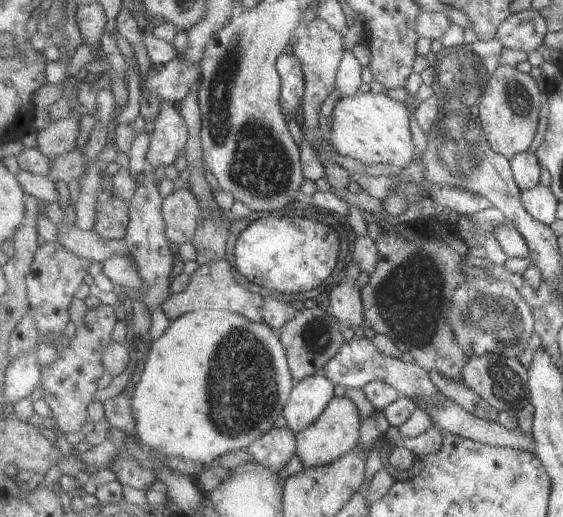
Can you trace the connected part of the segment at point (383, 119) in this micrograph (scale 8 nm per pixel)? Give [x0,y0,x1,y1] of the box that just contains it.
[329,92,419,170]

